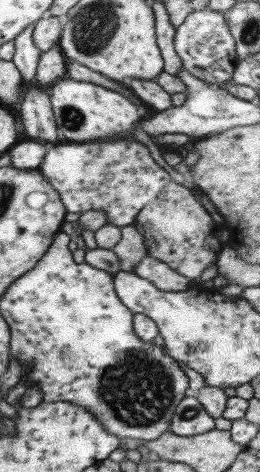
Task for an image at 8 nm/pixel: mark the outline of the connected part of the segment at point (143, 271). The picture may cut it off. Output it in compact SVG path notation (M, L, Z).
M151 255L147 256L135 271L139 277L148 279L163 291L187 291L191 280L178 271L175 271L168 263L163 263Z

